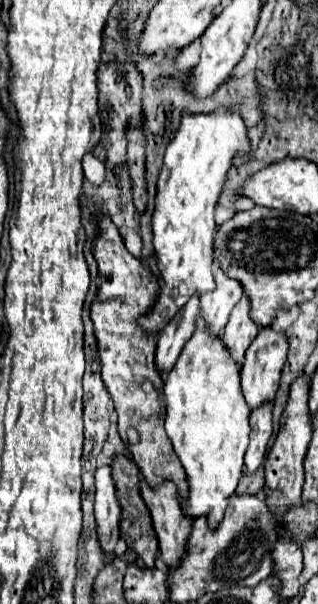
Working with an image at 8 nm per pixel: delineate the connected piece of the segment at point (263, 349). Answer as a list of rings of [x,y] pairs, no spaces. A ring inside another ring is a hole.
[[[261,327],[255,341],[249,345],[245,353],[245,363],[241,367],[241,385],[243,385],[243,395],[247,397],[247,403],[255,409],[255,405],[261,405],[263,401],[273,401],[275,391],[279,387],[279,373],[287,361],[287,349],[289,341],[285,333],[277,333],[273,327]]]

